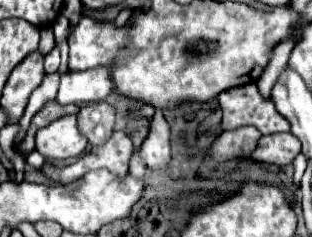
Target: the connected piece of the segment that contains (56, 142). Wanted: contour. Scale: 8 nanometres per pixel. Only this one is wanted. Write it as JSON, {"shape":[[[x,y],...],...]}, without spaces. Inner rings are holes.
{"shape":[[[62,116],[36,132],[36,150],[48,160],[80,156],[86,144],[88,140],[76,128],[76,116]]]}

